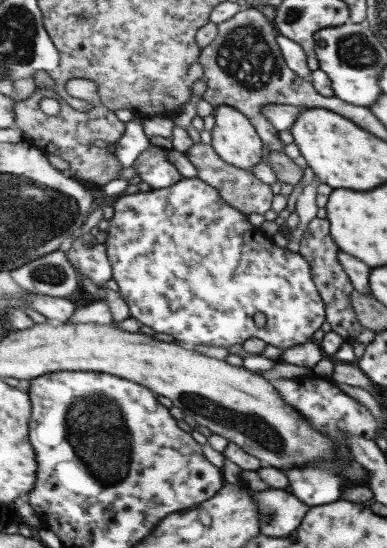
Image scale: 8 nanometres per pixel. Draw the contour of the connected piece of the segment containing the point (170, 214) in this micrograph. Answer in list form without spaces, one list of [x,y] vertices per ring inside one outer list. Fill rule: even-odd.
[[[183,178],[178,181],[178,183],[174,183],[174,185],[170,185],[170,187],[166,187],[164,189],[158,190],[150,190],[149,192],[140,193],[137,192],[133,195],[120,195],[116,201],[114,201],[114,205],[112,205],[112,209],[114,210],[114,215],[112,218],[108,220],[108,227],[105,231],[107,234],[106,241],[103,243],[105,246],[105,252],[107,255],[107,260],[110,262],[111,267],[111,278],[114,279],[116,285],[118,286],[118,292],[120,297],[125,301],[126,306],[128,306],[128,310],[130,312],[129,318],[133,318],[134,320],[138,321],[138,323],[142,325],[146,325],[146,327],[150,327],[155,331],[155,333],[166,333],[166,335],[171,335],[174,341],[181,343],[183,346],[192,346],[194,344],[200,343],[200,345],[213,345],[214,347],[224,347],[228,349],[230,345],[238,345],[250,338],[261,339],[264,343],[268,345],[274,345],[274,347],[278,347],[279,349],[283,350],[289,347],[292,347],[296,344],[303,344],[312,339],[312,333],[316,331],[322,323],[325,322],[325,310],[323,301],[320,299],[318,295],[316,286],[313,284],[313,279],[311,278],[309,263],[297,252],[292,253],[292,251],[288,251],[286,248],[277,247],[272,243],[270,237],[266,236],[262,230],[252,226],[247,217],[244,216],[242,213],[238,212],[236,209],[232,209],[230,205],[224,203],[222,199],[219,197],[216,189],[210,187],[206,183],[203,183],[200,179],[194,178]],[[255,313],[262,313],[266,318],[266,323],[264,326],[258,328],[254,325],[253,317]]]

